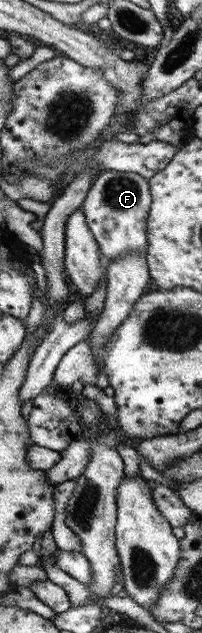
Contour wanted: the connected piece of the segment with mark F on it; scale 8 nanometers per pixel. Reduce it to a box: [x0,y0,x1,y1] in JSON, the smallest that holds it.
[78,172,150,261]

